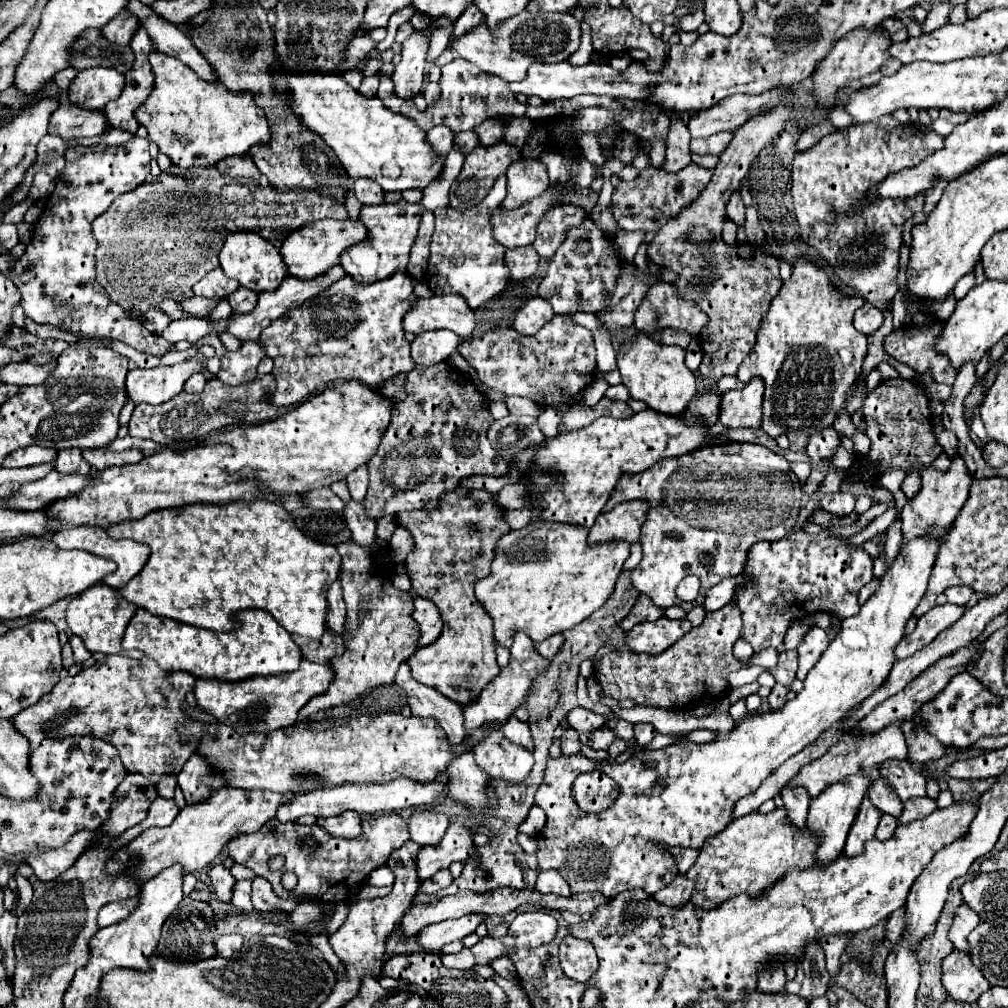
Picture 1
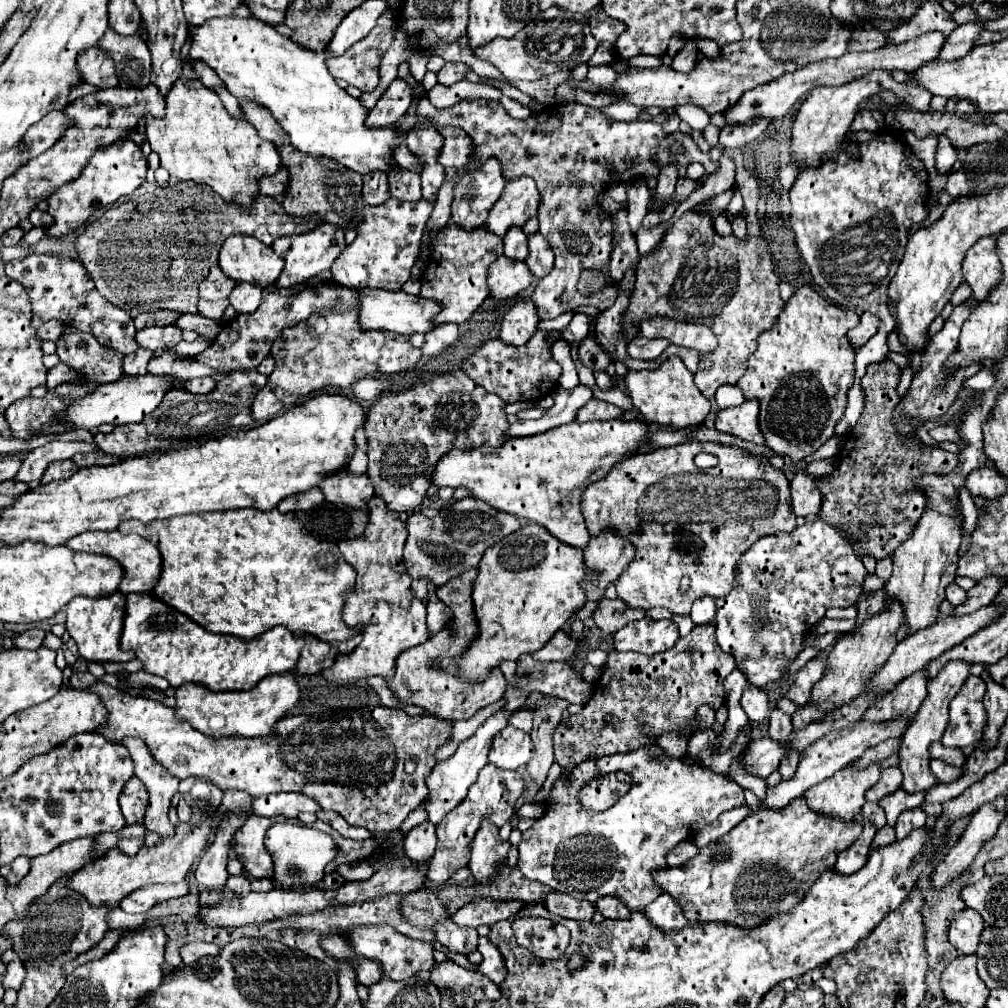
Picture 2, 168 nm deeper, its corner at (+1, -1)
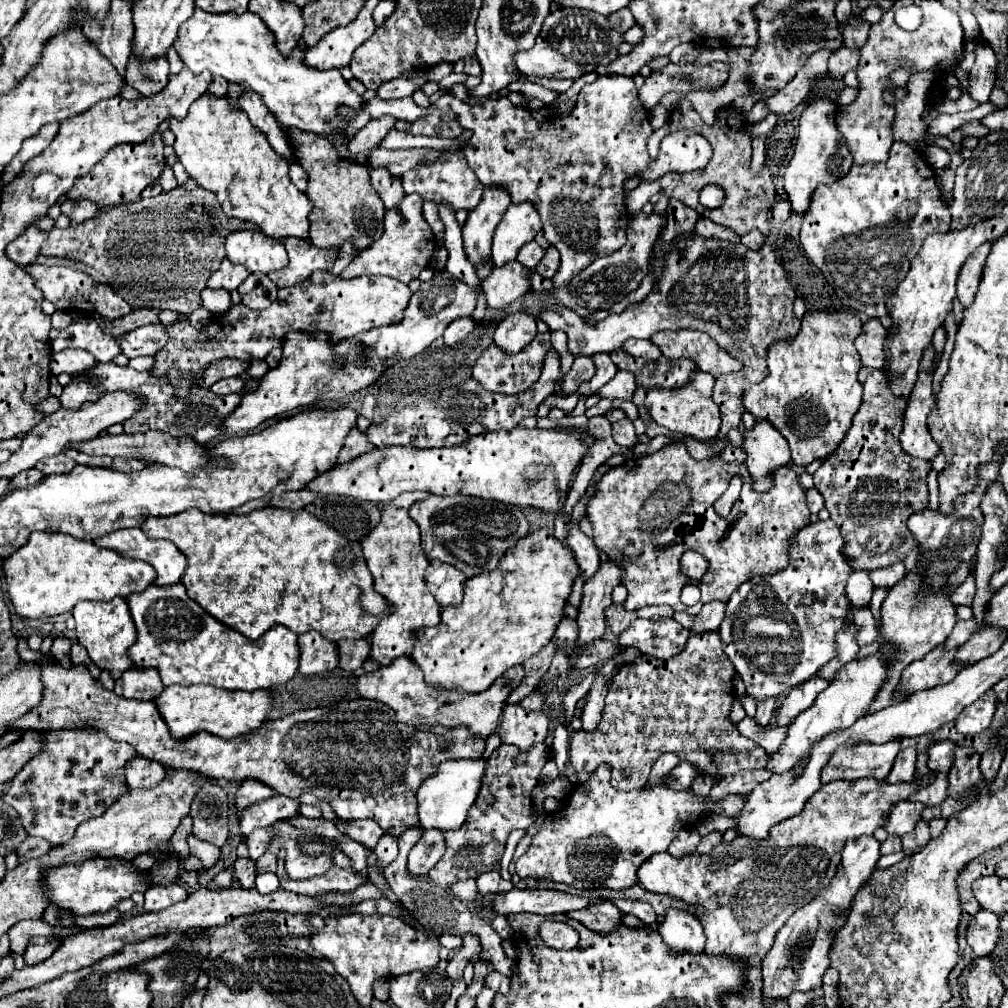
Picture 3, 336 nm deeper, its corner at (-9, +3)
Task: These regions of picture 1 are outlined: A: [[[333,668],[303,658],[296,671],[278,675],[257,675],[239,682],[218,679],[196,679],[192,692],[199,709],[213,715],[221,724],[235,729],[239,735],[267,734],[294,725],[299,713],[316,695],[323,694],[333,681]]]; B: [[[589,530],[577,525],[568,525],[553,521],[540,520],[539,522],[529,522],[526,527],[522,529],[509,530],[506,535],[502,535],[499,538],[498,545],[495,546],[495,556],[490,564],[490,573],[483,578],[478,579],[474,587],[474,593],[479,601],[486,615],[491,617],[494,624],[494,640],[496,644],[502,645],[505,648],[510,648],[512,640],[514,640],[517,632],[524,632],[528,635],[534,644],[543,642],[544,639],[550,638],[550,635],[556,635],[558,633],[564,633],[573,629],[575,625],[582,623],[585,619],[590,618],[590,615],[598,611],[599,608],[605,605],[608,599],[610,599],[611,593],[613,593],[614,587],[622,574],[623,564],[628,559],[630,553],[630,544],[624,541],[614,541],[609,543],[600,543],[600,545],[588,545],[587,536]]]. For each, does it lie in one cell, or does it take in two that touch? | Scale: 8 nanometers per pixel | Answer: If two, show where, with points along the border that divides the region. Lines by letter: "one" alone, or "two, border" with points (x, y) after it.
A: one
B: one

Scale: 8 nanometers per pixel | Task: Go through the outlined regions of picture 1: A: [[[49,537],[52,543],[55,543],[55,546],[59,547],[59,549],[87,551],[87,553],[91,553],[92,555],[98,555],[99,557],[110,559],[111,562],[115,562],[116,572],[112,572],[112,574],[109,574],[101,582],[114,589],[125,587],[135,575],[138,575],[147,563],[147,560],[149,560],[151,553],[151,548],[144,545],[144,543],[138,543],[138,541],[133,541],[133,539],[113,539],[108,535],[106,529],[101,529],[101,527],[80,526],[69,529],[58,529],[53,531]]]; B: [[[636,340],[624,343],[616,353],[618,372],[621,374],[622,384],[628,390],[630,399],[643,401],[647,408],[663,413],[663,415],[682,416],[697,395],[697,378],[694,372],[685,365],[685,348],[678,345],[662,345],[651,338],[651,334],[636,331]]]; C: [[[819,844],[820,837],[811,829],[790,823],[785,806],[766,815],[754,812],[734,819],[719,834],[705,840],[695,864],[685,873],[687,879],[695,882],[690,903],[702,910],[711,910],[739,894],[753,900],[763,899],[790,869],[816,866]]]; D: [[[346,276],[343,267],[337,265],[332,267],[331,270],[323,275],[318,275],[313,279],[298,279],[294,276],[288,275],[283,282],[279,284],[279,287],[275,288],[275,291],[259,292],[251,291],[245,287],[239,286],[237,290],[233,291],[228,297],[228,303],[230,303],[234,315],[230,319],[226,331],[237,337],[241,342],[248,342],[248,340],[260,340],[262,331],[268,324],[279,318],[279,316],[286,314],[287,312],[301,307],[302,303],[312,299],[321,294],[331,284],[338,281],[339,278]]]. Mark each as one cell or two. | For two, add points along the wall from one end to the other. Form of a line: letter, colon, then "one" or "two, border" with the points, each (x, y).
A: one
B: one
C: one
D: two, border (258, 293), (255, 306), (250, 311), (234, 314)

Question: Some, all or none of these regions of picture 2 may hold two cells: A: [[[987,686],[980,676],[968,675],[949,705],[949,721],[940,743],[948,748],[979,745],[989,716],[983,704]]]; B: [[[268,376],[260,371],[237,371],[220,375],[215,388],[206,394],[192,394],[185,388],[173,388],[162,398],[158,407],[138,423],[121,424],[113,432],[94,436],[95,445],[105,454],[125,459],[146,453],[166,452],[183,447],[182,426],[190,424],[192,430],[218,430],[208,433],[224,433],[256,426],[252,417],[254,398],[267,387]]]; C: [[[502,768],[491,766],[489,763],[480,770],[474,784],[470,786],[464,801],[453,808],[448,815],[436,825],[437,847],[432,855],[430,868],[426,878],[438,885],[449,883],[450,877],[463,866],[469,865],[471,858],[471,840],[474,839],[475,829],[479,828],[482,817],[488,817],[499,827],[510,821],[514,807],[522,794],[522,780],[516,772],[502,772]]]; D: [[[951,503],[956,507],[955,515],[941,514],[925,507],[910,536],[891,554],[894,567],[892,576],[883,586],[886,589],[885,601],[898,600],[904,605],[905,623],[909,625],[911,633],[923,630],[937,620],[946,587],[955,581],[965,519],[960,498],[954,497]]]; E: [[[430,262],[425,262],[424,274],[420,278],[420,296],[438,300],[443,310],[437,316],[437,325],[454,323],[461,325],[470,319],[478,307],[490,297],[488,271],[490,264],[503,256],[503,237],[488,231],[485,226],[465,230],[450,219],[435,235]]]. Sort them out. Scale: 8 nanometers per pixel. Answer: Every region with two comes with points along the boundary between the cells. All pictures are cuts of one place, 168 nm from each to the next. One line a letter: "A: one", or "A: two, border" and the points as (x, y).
A: one
B: one
C: one
D: one
E: one

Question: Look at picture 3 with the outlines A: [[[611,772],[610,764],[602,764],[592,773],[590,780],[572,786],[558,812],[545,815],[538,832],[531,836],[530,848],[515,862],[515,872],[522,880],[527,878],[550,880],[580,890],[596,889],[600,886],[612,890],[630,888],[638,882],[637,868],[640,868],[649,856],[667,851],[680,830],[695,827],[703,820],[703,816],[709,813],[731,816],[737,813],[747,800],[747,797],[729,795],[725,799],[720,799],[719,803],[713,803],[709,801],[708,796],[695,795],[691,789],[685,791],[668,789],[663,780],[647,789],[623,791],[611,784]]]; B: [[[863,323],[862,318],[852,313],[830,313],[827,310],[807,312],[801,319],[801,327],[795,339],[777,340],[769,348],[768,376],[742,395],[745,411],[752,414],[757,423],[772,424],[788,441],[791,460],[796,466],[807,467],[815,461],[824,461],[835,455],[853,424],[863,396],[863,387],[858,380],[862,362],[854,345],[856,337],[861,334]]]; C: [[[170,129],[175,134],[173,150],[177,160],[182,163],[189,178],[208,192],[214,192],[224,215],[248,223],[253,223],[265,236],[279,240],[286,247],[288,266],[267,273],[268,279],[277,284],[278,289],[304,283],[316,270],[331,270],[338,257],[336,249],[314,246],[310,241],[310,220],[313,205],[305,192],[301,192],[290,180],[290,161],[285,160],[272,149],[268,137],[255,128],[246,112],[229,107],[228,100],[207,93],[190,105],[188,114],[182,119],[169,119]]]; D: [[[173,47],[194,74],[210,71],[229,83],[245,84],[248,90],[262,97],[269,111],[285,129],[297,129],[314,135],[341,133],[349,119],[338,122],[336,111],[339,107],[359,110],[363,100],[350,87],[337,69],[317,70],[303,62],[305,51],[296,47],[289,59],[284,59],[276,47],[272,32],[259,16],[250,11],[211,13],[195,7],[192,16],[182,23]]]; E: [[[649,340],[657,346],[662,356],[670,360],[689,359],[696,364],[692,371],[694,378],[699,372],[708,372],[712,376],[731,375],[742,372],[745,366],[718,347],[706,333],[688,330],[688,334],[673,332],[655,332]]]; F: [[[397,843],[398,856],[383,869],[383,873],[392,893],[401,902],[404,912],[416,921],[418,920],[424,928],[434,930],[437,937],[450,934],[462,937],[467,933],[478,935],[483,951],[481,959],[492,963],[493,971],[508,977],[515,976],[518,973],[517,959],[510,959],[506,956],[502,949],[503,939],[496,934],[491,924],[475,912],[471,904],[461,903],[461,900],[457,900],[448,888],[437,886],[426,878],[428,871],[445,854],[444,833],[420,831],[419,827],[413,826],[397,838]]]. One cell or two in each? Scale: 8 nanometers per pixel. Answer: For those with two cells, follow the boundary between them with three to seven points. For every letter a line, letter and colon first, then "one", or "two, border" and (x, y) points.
A: one
B: one
C: two, border (309, 241), (299, 236), (291, 236), (282, 242)
D: one
E: one
F: two, border (423, 831), (406, 856), (406, 868), (412, 875), (425, 878)

